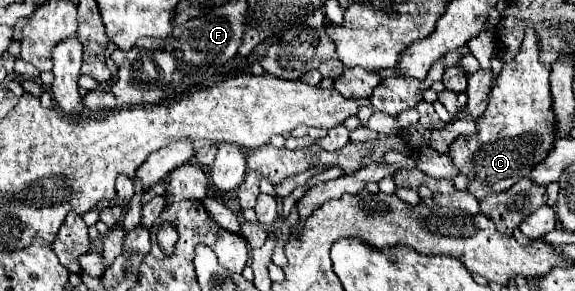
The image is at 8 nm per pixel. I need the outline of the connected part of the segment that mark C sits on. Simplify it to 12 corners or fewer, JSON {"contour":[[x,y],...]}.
{"contour":[[535,31],[503,65],[477,135],[449,147],[479,201],[555,141]]}

